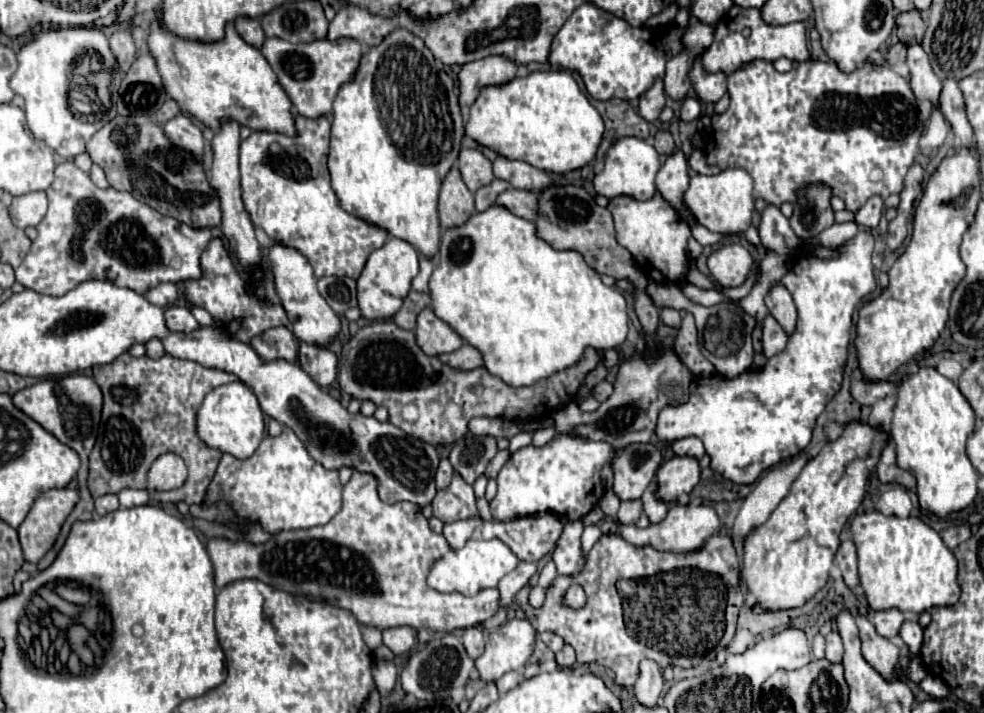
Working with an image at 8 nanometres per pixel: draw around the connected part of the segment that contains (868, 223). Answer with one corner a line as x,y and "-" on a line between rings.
870,197
864,207
856,211
856,223
866,229
876,229
882,217
882,197

